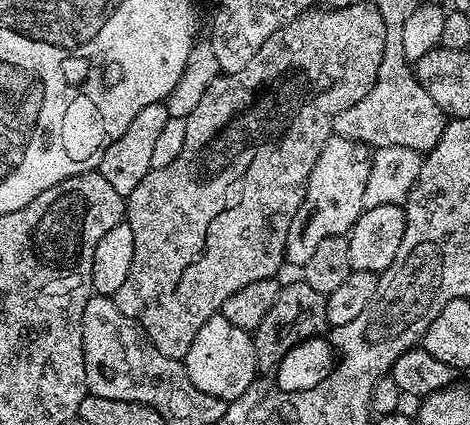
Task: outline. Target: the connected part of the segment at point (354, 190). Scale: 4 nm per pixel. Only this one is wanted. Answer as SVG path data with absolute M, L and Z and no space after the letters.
M333 136L328 139L326 148L322 148L322 156L318 156L318 164L314 164L314 172L310 172L308 191L302 208L298 208L298 216L294 216L290 224L290 236L286 236L284 257L291 265L293 262L296 268L304 267L322 240L347 235L364 213L366 180L370 180L372 156L373 151L355 138Z

